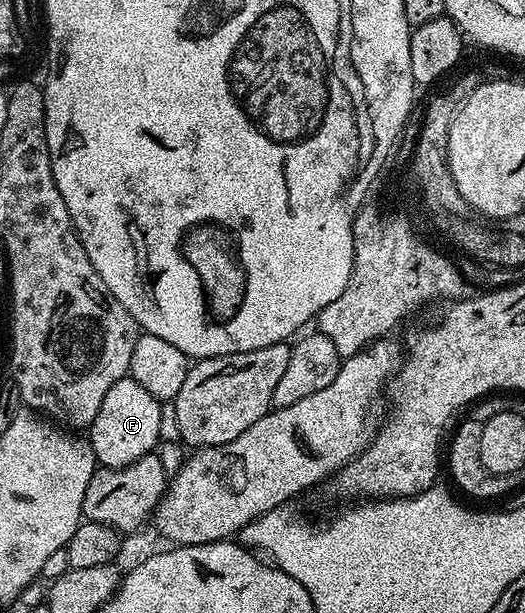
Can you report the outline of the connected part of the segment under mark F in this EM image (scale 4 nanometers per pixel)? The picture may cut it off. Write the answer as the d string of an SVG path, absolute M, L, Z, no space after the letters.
M131 375L118 379L106 391L106 399L102 399L102 407L98 407L98 415L94 415L94 423L86 433L97 462L105 469L117 469L153 452L160 441L160 409L162 403L157 397L150 395Z

